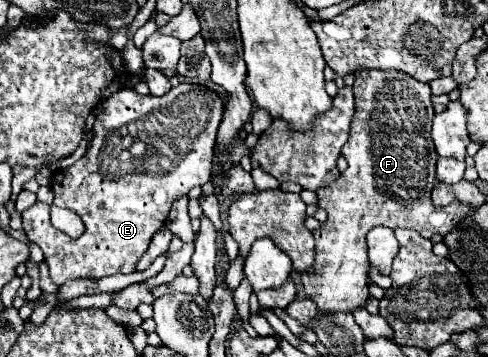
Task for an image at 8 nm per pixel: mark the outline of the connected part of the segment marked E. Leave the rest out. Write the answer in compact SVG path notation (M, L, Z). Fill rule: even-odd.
M179 84L171 88L165 96L141 96L131 88L121 88L115 96L103 100L103 112L95 118L91 146L73 166L59 174L53 174L51 188L55 192L53 204L75 212L83 224L85 232L79 238L69 238L61 230L53 228L49 220L49 204L35 202L23 212L23 230L31 242L35 242L43 254L49 268L49 276L55 284L65 284L73 278L103 278L117 272L135 272L135 264L141 260L149 248L151 238L159 228L165 226L171 204L187 194L193 186L203 186L211 180L215 138L217 128L223 118L225 100L211 90L195 92L195 84Z

